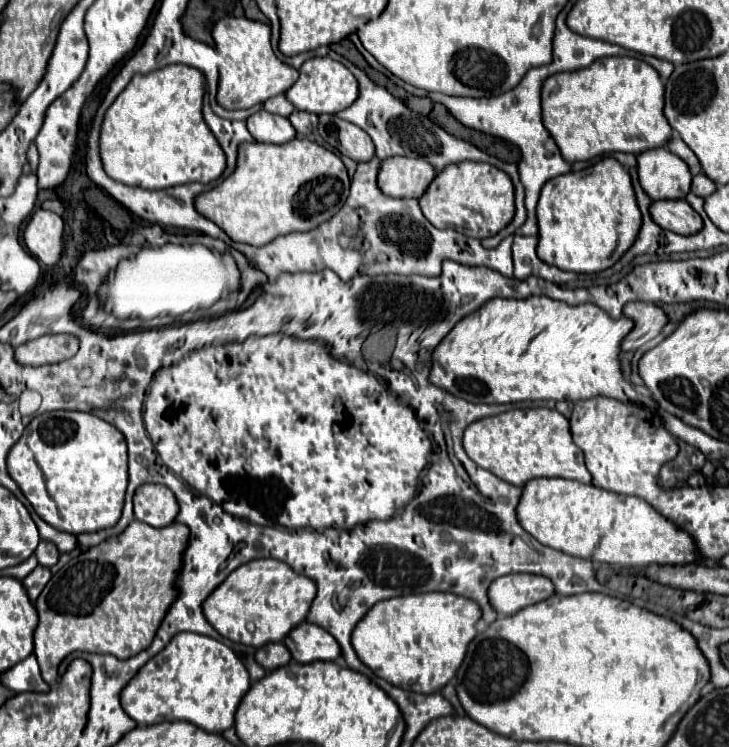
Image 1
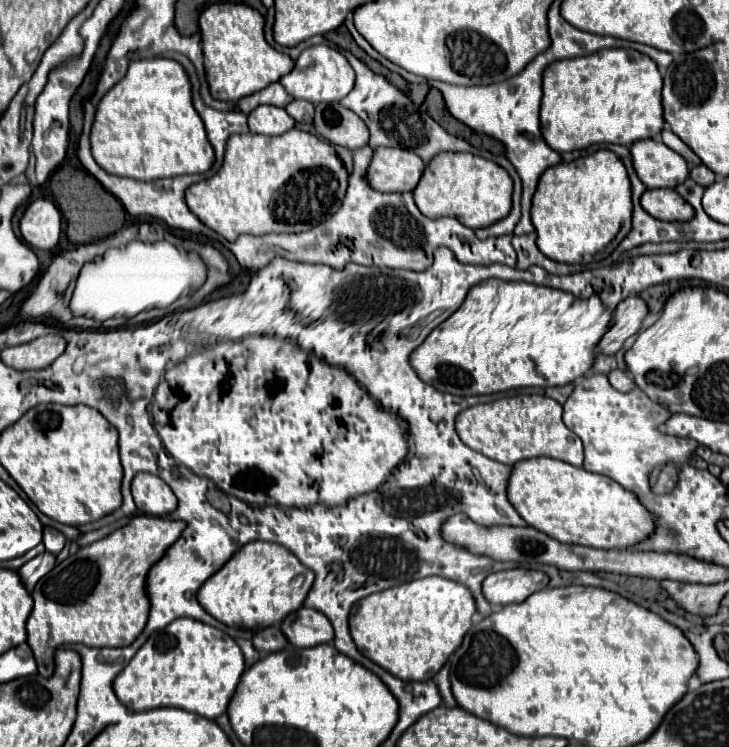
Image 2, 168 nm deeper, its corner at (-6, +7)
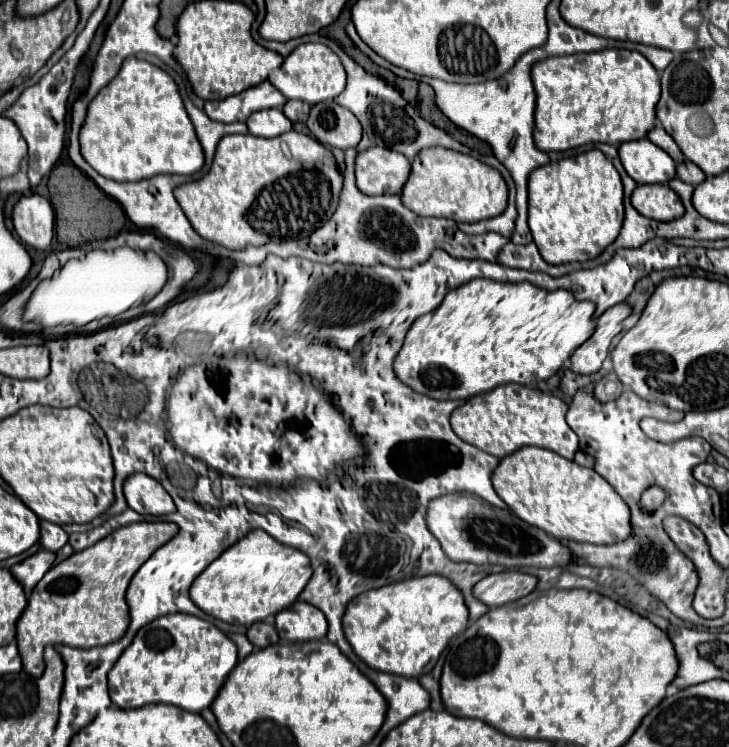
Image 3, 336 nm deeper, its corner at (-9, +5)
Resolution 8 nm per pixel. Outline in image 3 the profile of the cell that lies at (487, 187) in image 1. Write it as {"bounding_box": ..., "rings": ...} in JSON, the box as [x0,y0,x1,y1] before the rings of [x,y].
{"bounding_box":[401,147,507,223],"rings":[[[445,147],[423,149],[411,163],[411,175],[401,193],[405,207],[421,217],[449,217],[457,223],[477,223],[497,217],[507,207],[507,183],[501,173],[471,155]]]}

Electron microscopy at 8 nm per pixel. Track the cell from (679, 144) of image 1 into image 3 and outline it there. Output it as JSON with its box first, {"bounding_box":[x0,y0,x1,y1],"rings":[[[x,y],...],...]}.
{"bounding_box":[649,123,685,163],"rings":[[[657,123],[655,129],[649,133],[649,141],[653,141],[655,145],[659,145],[663,151],[667,151],[675,159],[675,163],[683,163],[685,161],[685,155],[681,153],[681,149],[673,141],[673,137],[663,129],[661,123]]]}

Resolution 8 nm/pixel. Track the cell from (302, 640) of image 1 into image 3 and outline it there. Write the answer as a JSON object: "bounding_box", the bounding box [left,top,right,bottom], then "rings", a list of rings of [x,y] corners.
{"bounding_box":[275,601,329,643],"rings":[[[295,601],[291,607],[275,615],[275,627],[283,641],[305,643],[323,639],[329,625],[325,621],[325,615],[317,607]]]}

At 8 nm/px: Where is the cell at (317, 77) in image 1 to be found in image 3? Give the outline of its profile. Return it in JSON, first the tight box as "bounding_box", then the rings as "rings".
{"bounding_box":[269,43,347,105],"rings":[[[303,43],[289,57],[285,57],[283,65],[269,75],[269,81],[281,93],[285,93],[287,99],[299,99],[299,101],[307,101],[307,103],[315,105],[315,103],[335,99],[337,95],[341,95],[345,89],[345,83],[347,83],[347,73],[343,69],[341,61],[337,59],[337,55],[327,45]]]}

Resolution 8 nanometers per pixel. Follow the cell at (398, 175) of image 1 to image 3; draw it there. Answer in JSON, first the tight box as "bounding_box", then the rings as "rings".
{"bounding_box":[355,147,411,195],"rings":[[[369,147],[357,155],[355,175],[365,195],[401,193],[411,175],[411,161],[393,149]]]}

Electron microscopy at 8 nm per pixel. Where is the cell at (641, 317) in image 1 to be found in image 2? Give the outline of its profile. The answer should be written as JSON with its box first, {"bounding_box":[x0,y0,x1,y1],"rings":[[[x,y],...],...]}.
{"bounding_box":[596,295,648,355],"rings":[[[630,295],[628,299],[624,299],[614,309],[610,331],[606,331],[606,335],[598,341],[596,351],[604,355],[614,355],[628,337],[640,331],[640,323],[646,317],[646,313],[648,313],[648,307],[638,295]]]}

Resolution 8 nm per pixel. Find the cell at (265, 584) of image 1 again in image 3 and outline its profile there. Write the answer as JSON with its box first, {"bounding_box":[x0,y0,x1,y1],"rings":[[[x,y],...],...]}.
{"bounding_box":[193,529,313,625],"rings":[[[261,529],[247,533],[217,561],[213,561],[193,583],[193,603],[207,615],[225,623],[253,625],[275,617],[281,609],[295,603],[313,575],[309,557],[299,549],[275,541]]]}

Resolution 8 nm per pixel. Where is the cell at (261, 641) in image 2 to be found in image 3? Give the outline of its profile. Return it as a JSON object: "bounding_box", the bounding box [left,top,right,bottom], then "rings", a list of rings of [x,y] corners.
{"bounding_box":[247,623,279,649],"rings":[[[271,623],[251,625],[249,631],[247,631],[247,637],[249,637],[249,641],[255,645],[255,649],[265,649],[265,647],[269,647],[269,645],[279,643],[277,629],[275,629]]]}

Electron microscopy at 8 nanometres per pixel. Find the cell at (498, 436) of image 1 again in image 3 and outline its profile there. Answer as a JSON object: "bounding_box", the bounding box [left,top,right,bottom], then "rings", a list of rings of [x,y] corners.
{"bounding_box":[451,385,579,459],"rings":[[[501,385],[489,393],[471,397],[463,407],[455,409],[451,415],[451,427],[465,443],[499,459],[521,447],[543,447],[565,459],[573,459],[579,451],[579,439],[567,425],[565,413],[567,403],[555,395],[525,385]]]}

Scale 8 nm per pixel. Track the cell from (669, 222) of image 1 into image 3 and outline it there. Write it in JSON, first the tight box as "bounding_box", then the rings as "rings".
{"bounding_box":[631,185,685,221],"rings":[[[639,185],[631,197],[633,207],[649,219],[671,221],[685,213],[679,195],[669,185]]]}

